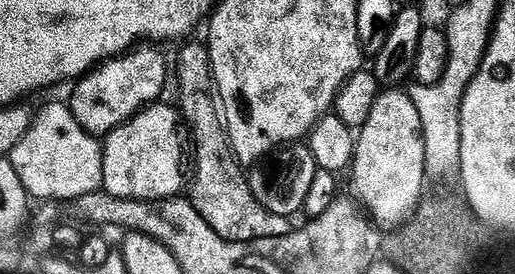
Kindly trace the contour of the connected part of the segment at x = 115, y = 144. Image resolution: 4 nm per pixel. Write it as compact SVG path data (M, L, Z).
M160 105L144 107L103 139L103 189L116 198L130 202L163 202L165 198L177 197L183 186L185 189L184 150L180 147L182 118L173 107L172 111Z

